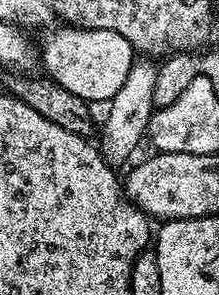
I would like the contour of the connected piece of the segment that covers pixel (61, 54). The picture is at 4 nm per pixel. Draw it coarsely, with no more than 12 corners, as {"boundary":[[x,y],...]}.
{"boundary":[[63,26],[44,73],[86,103],[111,100],[135,61],[106,28]]}

